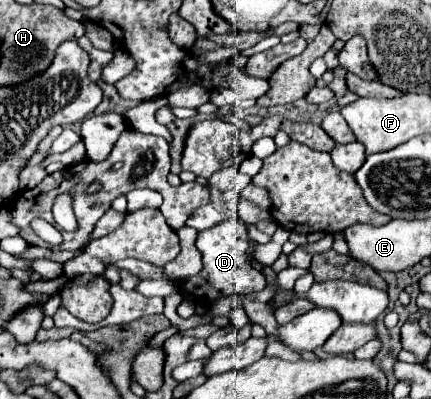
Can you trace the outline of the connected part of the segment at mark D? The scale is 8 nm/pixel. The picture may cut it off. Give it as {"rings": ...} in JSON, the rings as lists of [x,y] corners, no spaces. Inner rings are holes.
{"rings":[[[228,219],[228,221],[218,223],[216,227],[210,227],[202,233],[198,233],[196,247],[202,253],[202,263],[204,263],[204,269],[198,275],[200,275],[200,279],[204,279],[206,285],[216,289],[218,293],[248,295],[248,293],[262,291],[266,287],[264,275],[248,263],[248,257],[246,257],[248,233],[246,233],[246,225],[242,221]]]}

